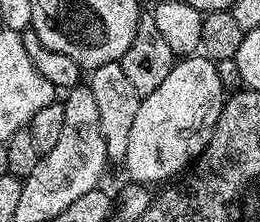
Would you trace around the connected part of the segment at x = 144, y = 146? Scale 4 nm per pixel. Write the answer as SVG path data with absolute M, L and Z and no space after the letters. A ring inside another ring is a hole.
M188 55L174 63L171 72L167 74L167 79L163 80L154 92L142 97L139 110L135 112L127 152L123 159L123 165L126 166L132 183L148 186L156 186L155 184L159 182L166 183L196 161L198 155L205 150L206 144L210 142L214 126L222 114L226 100L223 88L225 88L225 81L218 63L205 55Z

